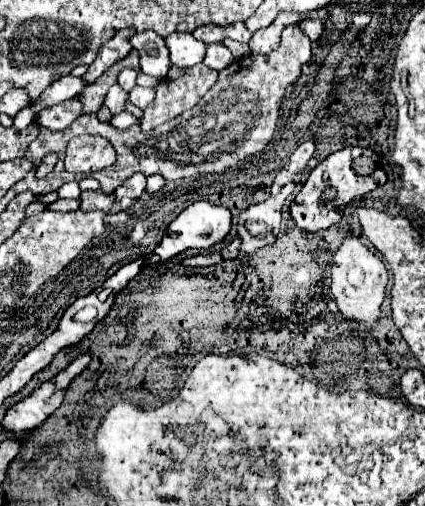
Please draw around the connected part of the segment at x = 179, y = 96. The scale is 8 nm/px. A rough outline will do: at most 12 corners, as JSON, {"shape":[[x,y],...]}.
{"shape":[[206,65],[172,67],[144,109],[144,131],[192,109],[218,81]]}

